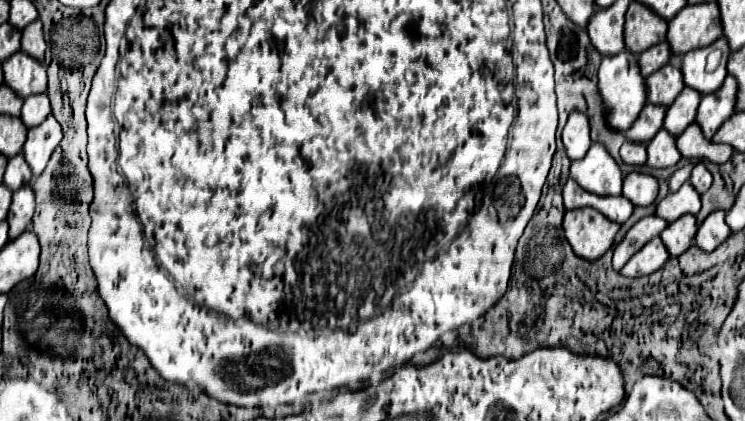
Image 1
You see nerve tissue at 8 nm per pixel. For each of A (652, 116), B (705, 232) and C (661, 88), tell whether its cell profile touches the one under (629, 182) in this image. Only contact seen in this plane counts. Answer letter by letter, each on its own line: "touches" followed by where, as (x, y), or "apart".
A: apart
B: apart
C: apart

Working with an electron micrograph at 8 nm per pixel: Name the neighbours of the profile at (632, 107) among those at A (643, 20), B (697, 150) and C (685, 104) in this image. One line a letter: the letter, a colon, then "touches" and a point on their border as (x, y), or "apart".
A: touches (631, 52)
B: apart
C: apart

